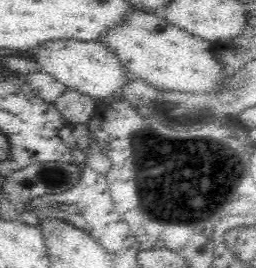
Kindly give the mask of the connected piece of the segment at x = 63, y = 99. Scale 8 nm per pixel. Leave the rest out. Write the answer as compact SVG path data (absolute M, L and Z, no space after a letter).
M70 88L58 96L55 105L66 120L66 128L72 124L87 123L99 107L91 96Z

